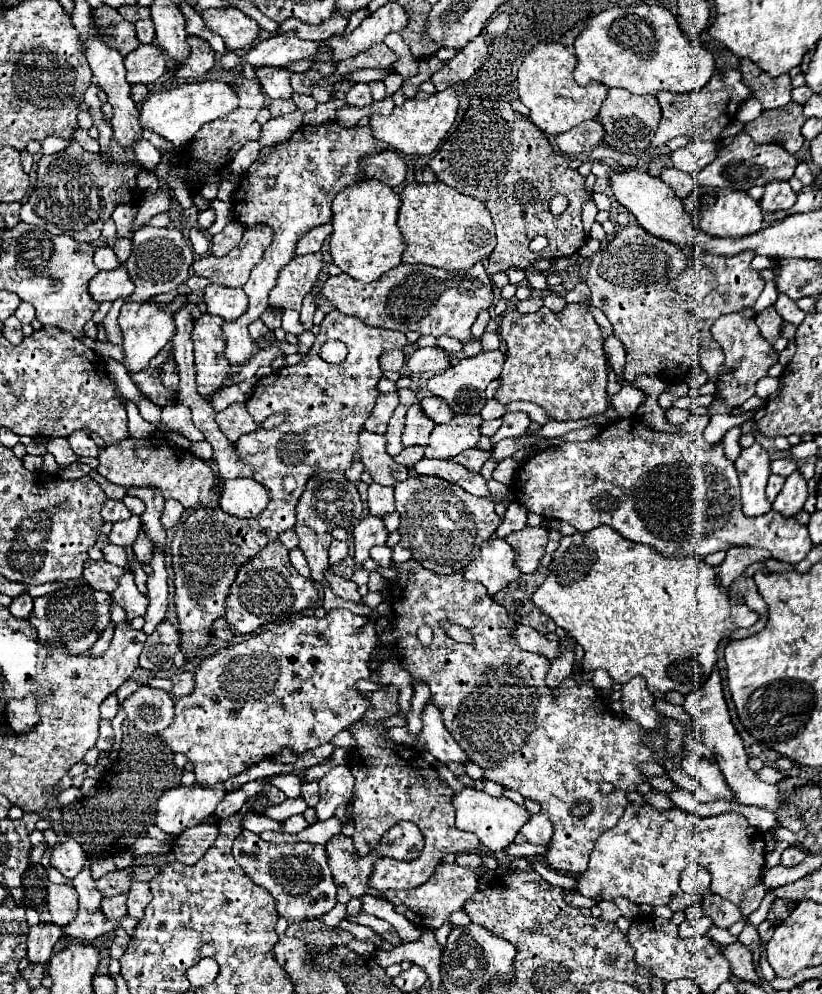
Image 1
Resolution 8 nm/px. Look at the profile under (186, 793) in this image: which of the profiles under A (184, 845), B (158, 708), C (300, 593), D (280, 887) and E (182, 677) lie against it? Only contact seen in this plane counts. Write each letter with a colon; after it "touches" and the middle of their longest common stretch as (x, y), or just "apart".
A: touches (189, 827)
B: apart
C: apart
D: apart
E: apart

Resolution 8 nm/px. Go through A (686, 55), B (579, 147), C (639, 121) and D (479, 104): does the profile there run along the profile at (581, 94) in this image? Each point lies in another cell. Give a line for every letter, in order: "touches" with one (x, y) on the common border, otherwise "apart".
A: touches (589, 81)
B: touches (576, 124)
C: touches (601, 103)
D: touches (536, 126)

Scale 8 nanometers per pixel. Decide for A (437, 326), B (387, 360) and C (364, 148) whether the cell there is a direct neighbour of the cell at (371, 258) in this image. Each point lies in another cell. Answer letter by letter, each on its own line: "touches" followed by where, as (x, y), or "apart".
A: touches (373, 279)
B: apart
C: touches (337, 193)

